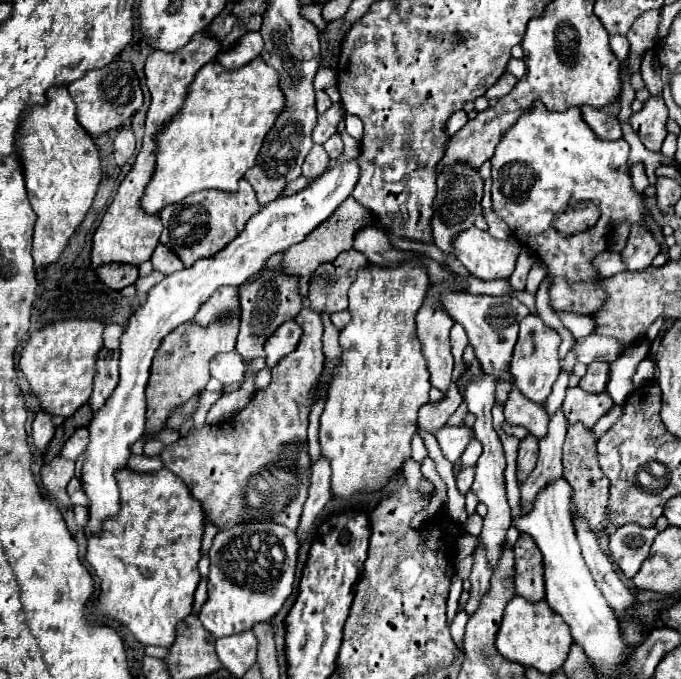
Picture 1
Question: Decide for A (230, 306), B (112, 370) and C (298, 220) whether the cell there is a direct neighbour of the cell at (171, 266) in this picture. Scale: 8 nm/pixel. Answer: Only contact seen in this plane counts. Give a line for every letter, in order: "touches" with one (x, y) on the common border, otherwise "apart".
A: apart
B: apart
C: touches (175, 272)

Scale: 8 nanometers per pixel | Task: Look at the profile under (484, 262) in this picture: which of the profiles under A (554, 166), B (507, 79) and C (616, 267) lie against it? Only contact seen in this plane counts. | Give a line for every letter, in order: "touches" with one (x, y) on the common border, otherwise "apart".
A: touches (518, 242)
B: apart
C: apart

